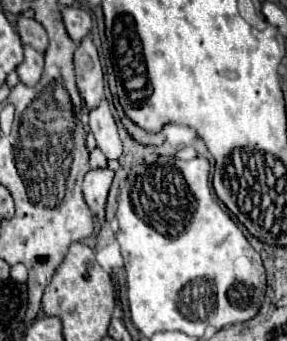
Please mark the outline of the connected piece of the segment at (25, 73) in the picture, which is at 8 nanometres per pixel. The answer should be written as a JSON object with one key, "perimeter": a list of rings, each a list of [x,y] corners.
{"perimeter":[[[24,44],[24,60],[22,64],[16,68],[20,80],[28,86],[36,84],[42,76],[42,68],[44,68],[44,56],[40,56],[38,50],[34,50],[32,46]]]}

